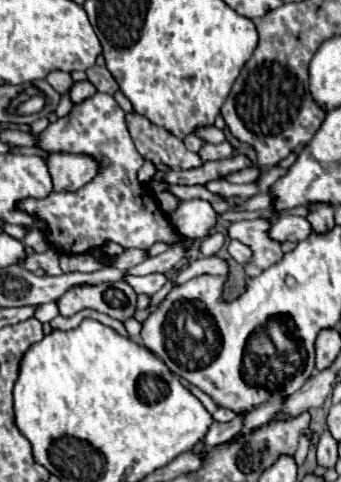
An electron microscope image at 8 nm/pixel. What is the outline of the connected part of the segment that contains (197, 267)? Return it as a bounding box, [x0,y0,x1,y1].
[176,255,228,285]

